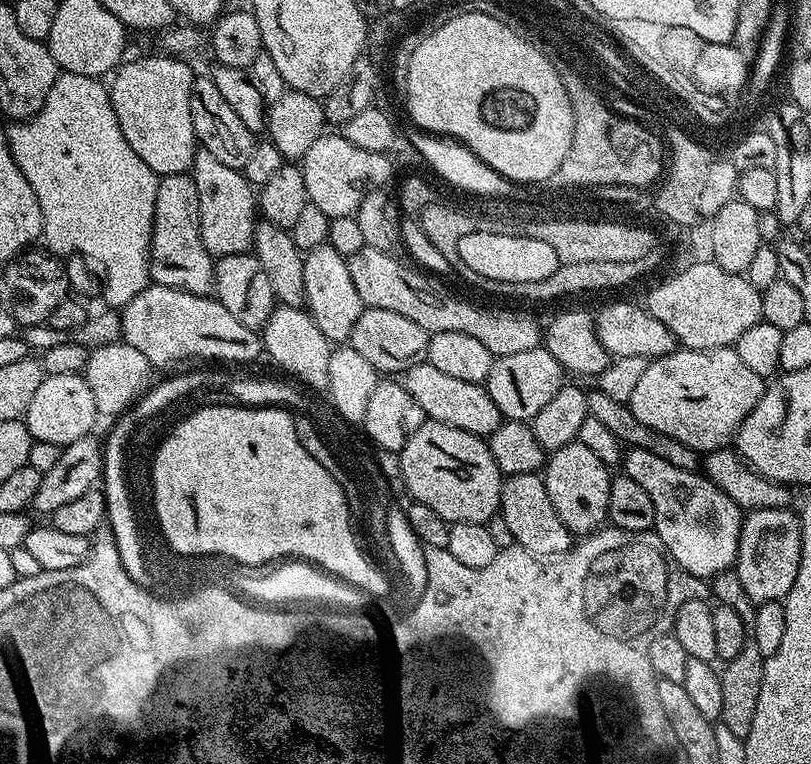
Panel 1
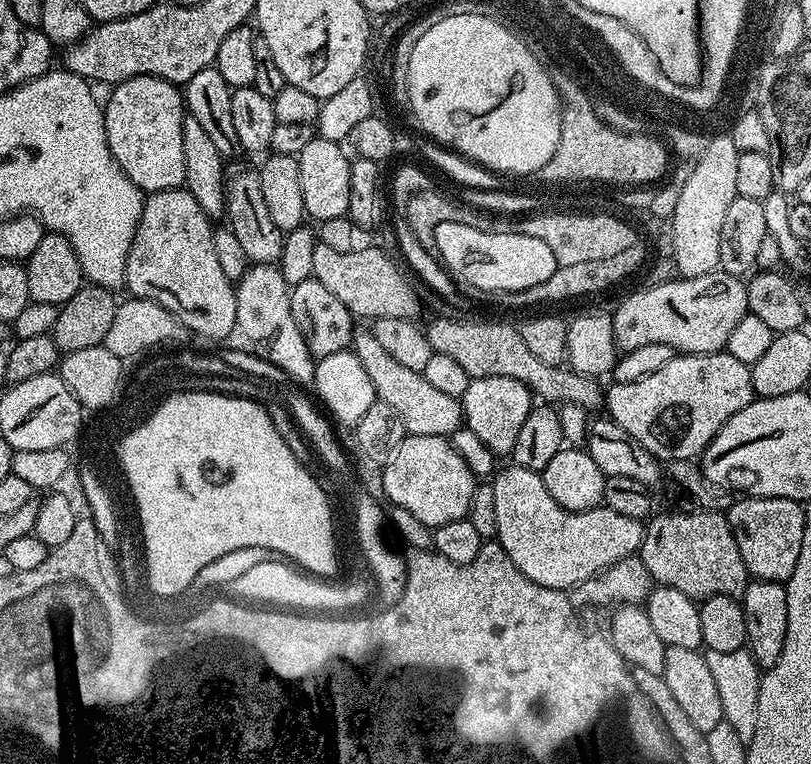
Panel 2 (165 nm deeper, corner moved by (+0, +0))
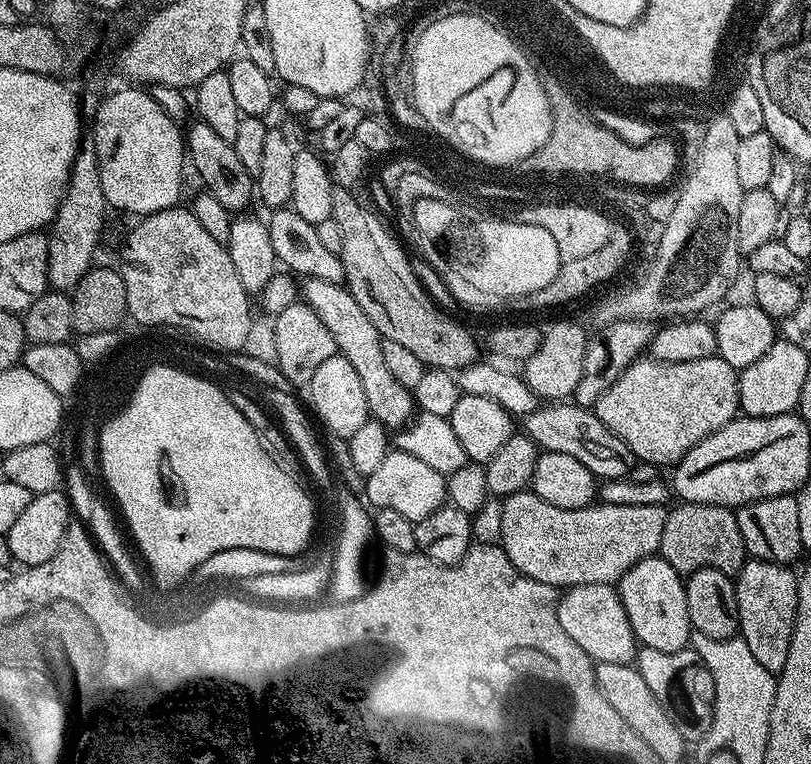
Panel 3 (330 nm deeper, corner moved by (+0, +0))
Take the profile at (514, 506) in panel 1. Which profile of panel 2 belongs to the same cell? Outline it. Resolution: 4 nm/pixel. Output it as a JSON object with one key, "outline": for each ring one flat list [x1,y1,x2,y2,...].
{"outline":[[514,463,507,467,501,467,490,480,494,490,494,518,498,518,496,540,506,550,510,562,530,582,547,588,575,588,608,571,618,561,639,553,636,551,644,540,645,527,641,521,603,506,585,512,566,510,550,498,541,473]]}

